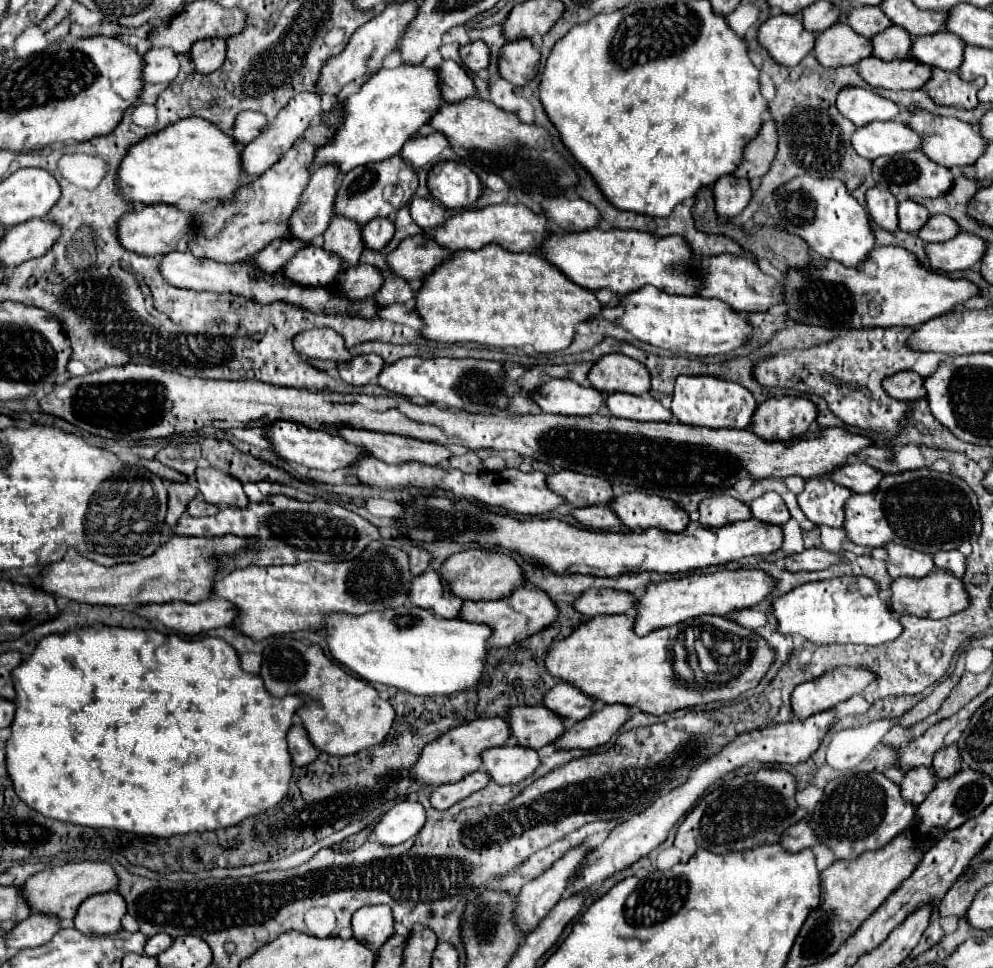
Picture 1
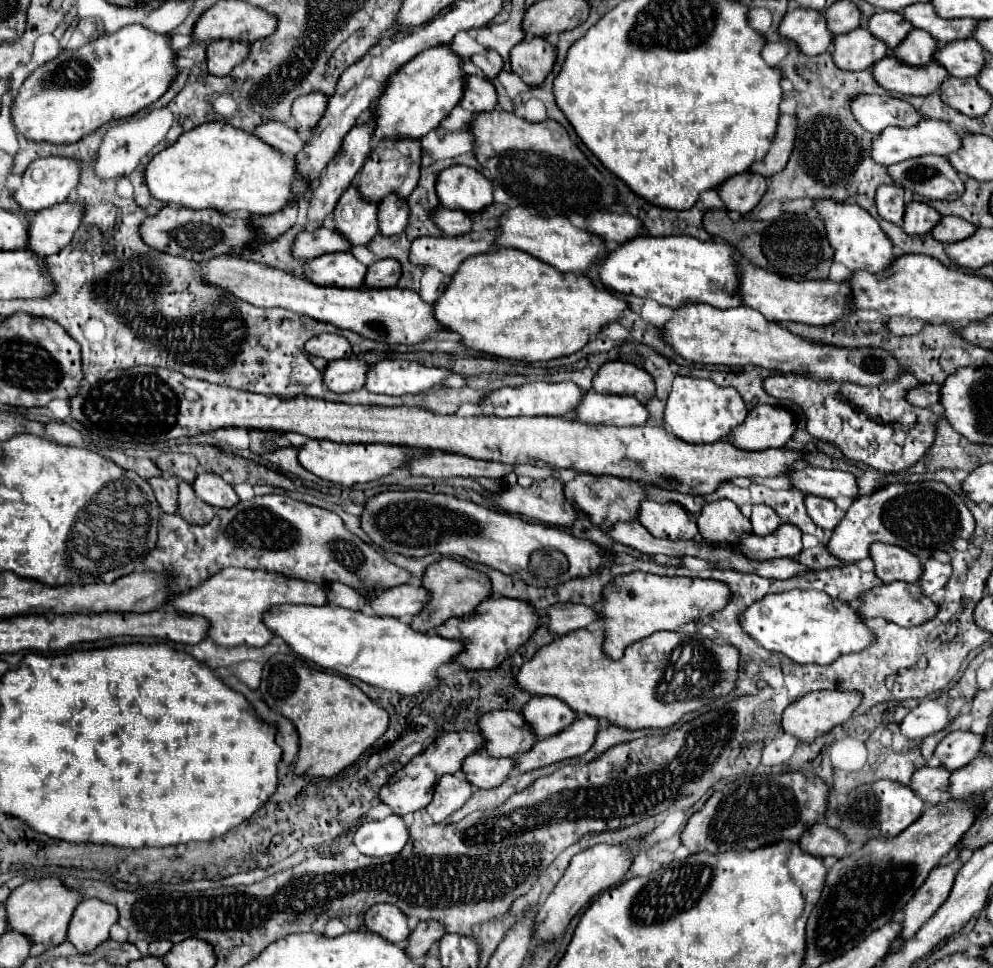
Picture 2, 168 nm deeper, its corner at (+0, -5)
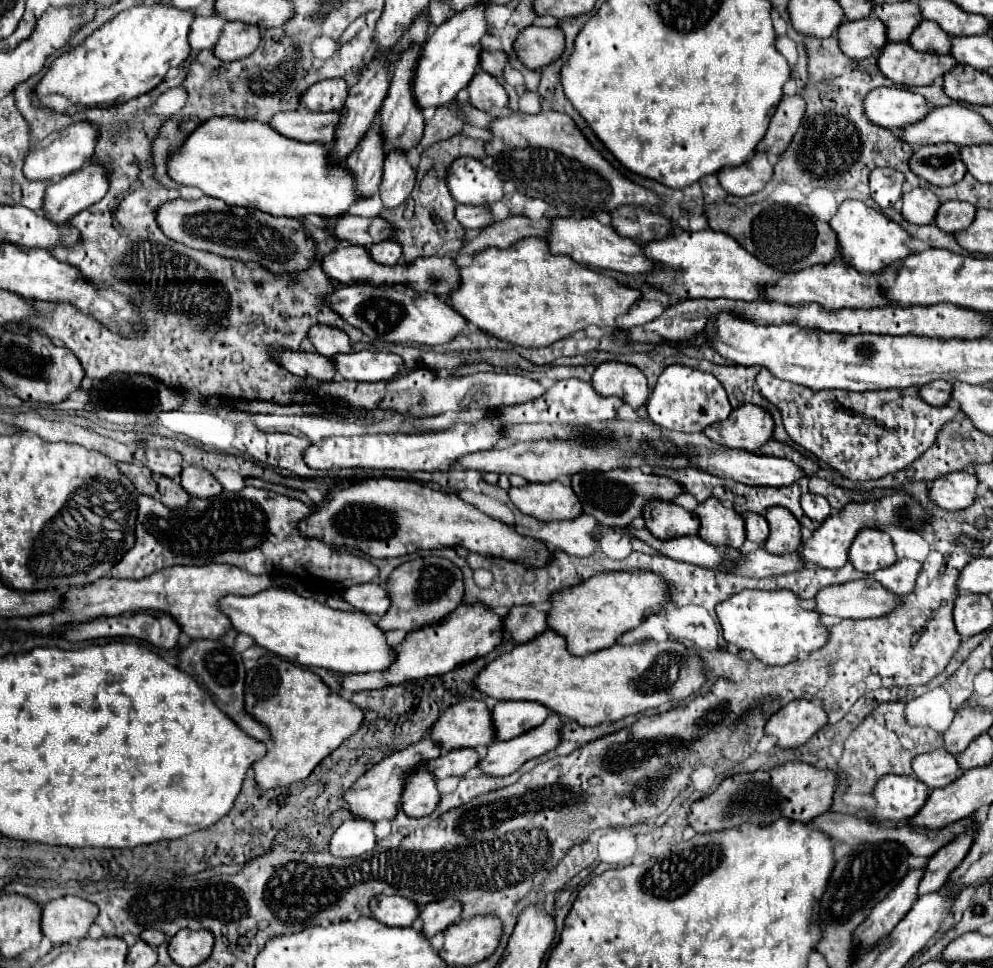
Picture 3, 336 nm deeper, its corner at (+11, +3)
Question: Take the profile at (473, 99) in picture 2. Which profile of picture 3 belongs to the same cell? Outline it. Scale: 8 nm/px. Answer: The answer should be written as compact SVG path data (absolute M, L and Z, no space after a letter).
M482 69L476 71L474 79L470 81L468 89L468 101L472 107L488 111L492 105L496 107L506 107L508 105L508 97L504 87L498 83L498 79Z

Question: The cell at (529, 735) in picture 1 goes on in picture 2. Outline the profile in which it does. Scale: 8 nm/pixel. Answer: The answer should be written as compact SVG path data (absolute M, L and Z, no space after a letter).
M489 711L477 721L485 753L515 757L533 747L535 735L519 711Z

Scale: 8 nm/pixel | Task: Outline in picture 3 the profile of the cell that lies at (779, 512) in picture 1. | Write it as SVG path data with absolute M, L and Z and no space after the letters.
M746 513L744 521L746 521L746 537L750 541L754 541L754 543L766 541L766 537L768 537L768 523L766 523L764 515L760 515L760 513Z

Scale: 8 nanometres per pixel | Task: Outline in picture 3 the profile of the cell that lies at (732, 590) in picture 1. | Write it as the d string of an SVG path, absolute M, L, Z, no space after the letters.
M604 571L574 587L552 595L548 625L562 633L574 655L586 655L610 647L626 631L636 629L650 615L656 615L670 603L670 585L654 571Z

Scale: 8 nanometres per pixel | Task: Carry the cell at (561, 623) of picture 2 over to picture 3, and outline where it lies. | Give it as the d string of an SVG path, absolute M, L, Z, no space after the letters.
M516 605L504 619L504 629L510 631L518 643L526 643L548 629L548 613L532 605Z

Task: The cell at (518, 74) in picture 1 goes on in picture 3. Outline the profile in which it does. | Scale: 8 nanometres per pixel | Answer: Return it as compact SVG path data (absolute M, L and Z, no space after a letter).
M530 25L520 31L514 41L514 53L530 69L542 69L556 61L564 49L564 33L560 27Z

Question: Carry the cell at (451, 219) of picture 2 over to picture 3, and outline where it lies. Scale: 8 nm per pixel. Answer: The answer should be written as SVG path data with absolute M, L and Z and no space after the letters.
M458 205L456 207L456 219L466 231L478 231L482 225L492 223L492 213L486 207L470 207L470 205Z

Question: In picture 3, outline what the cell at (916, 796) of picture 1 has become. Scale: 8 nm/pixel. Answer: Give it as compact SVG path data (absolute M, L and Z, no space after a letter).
M936 749L934 753L922 753L914 757L912 771L918 781L922 781L928 789L946 787L956 777L962 775L962 769L954 755L946 753L946 749Z

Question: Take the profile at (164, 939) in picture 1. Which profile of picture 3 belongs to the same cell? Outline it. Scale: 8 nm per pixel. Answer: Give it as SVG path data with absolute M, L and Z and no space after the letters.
M146 929L146 931L140 935L140 939L142 939L142 941L146 941L150 947L154 947L154 949L156 949L156 947L160 947L160 945L164 943L164 939L166 939L166 937L164 937L164 933L162 933L162 931Z

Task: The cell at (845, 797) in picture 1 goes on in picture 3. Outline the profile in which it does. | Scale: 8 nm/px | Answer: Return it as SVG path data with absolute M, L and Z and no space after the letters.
M884 775L874 785L872 797L876 799L876 805L874 809L866 809L866 819L904 821L926 803L928 789L918 783L916 777Z

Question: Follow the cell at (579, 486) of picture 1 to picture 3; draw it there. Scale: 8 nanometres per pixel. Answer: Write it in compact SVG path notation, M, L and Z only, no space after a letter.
M610 469L610 471L582 471L570 477L572 489L578 495L584 513L592 515L600 527L626 527L632 519L642 515L642 505L652 499L672 499L682 493L680 485L668 477L646 475L636 469Z

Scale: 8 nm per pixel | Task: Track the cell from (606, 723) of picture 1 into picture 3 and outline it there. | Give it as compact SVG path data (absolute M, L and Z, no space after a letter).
M552 713L540 727L534 727L516 739L494 741L494 745L488 747L486 757L480 761L480 769L488 775L510 775L526 761L556 749L562 741L560 731L562 717Z

